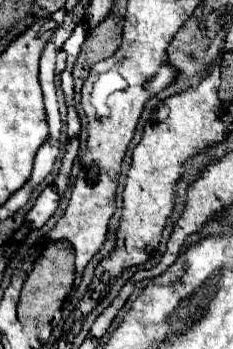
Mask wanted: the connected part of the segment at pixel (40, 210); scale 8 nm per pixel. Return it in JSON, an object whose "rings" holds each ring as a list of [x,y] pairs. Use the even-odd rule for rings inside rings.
{"rings":[[[45,187],[41,191],[41,195],[37,197],[33,209],[27,213],[27,221],[29,225],[45,225],[47,219],[55,213],[57,205],[59,205],[59,193],[55,193],[51,187]]]}

